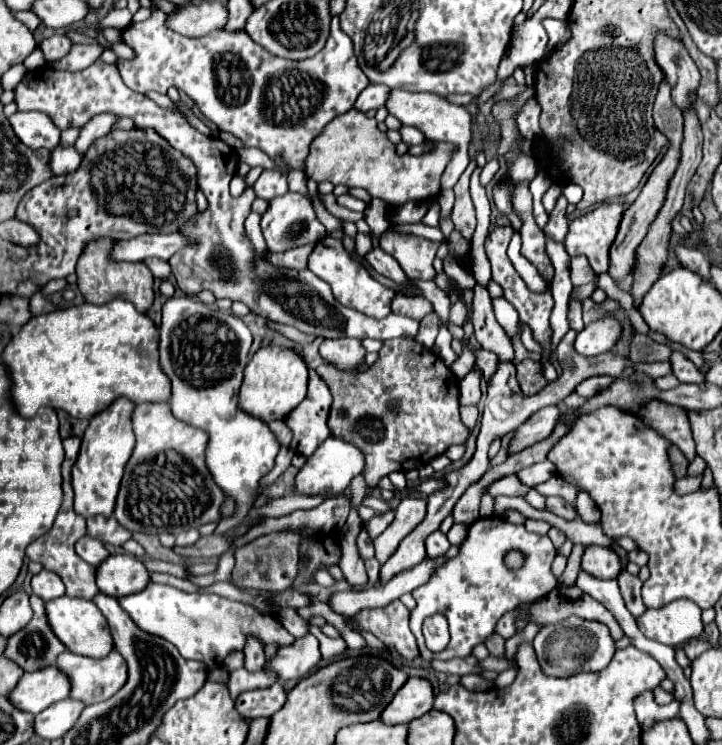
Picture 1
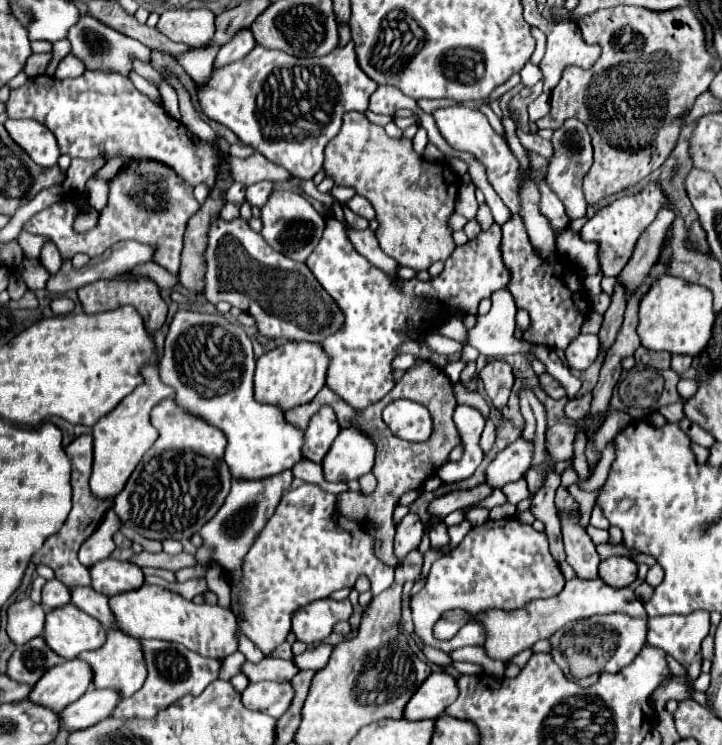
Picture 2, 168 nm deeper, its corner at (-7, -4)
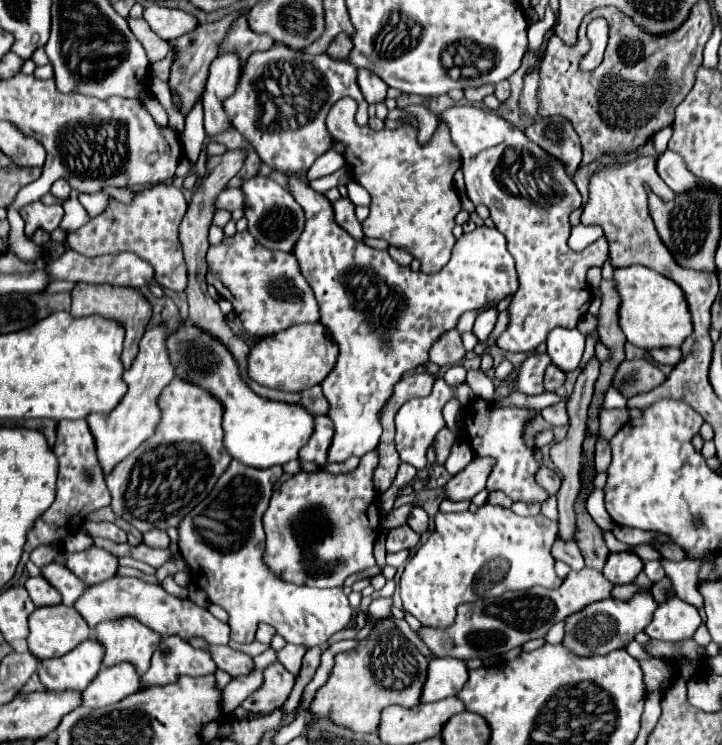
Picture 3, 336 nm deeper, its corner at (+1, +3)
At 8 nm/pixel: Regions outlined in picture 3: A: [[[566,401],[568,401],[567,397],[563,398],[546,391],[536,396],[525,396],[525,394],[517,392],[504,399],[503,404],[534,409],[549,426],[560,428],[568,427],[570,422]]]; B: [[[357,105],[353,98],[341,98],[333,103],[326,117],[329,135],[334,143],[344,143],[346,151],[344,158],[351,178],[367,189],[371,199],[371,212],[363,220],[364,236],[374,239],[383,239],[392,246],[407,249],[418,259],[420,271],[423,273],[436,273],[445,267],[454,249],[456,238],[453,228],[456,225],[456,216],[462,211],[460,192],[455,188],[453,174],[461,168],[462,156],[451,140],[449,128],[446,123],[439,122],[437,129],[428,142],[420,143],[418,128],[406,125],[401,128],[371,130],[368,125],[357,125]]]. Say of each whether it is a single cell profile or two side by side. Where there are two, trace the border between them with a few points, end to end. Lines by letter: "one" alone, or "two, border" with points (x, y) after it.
A: two, border (565, 402), (558, 401), (538, 411)
B: one

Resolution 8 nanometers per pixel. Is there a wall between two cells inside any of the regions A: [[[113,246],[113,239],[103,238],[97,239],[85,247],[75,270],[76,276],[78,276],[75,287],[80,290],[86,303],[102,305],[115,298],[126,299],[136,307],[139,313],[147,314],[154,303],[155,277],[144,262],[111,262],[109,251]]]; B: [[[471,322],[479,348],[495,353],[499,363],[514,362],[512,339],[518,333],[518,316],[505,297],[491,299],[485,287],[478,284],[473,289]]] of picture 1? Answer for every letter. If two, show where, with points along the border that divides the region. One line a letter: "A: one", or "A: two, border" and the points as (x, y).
A: one
B: two, border (493, 299), (491, 303), (495, 318), (505, 334), (511, 339)

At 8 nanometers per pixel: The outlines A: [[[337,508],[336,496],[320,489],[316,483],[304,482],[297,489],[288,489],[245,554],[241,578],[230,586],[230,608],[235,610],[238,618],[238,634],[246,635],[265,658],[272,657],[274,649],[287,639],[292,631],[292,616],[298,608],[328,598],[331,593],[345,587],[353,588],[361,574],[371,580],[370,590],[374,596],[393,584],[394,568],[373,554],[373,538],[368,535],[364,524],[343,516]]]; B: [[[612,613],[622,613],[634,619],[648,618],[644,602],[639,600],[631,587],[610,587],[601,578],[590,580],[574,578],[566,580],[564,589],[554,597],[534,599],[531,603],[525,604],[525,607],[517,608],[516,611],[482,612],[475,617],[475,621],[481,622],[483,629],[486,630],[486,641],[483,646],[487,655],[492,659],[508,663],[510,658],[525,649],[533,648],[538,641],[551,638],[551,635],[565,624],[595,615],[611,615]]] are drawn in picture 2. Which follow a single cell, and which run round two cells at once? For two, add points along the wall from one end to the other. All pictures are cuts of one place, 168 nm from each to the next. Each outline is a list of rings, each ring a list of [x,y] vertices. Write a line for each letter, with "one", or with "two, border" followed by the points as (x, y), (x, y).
A: one
B: one

